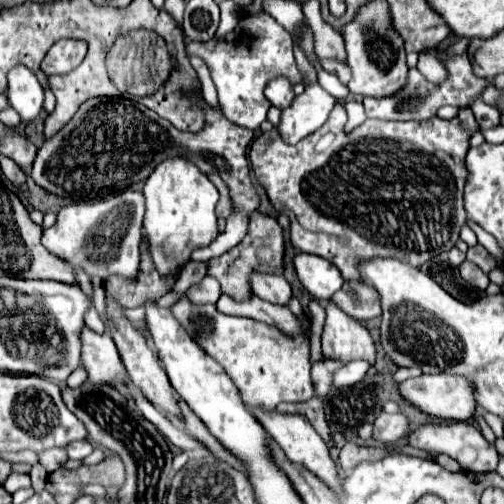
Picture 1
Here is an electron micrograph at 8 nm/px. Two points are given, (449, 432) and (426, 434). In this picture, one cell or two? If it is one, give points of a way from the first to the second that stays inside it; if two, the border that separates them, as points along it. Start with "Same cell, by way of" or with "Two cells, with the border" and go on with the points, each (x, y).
Same cell, by way of (438, 439)

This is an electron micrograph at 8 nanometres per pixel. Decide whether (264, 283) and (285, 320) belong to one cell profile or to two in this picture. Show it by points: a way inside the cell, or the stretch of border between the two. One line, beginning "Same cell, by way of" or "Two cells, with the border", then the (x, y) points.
Two cells, with the border (252, 294), (257, 295), (257, 297), (260, 297), (265, 301), (270, 301), (279, 305), (288, 306)

